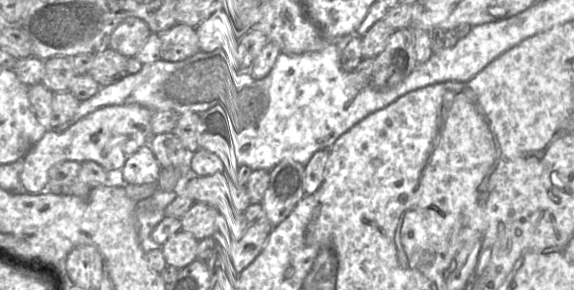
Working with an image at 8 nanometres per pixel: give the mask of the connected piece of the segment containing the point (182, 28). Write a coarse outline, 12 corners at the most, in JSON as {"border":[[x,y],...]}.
{"border":[[177,23],[159,37],[164,61],[200,50],[195,27]]}

